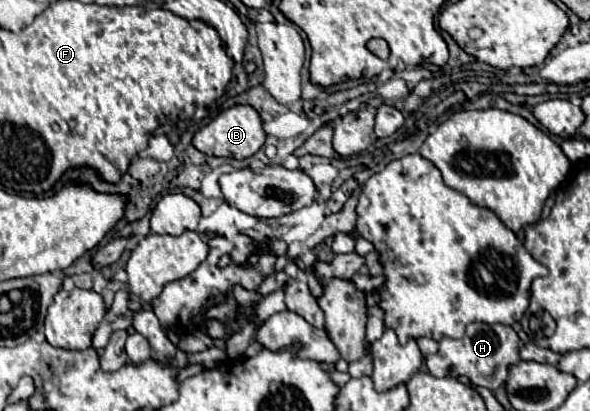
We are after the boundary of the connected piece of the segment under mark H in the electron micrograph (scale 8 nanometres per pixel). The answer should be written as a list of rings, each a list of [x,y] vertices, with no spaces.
[[[473,322],[467,326],[465,336],[455,340],[455,338],[443,338],[439,342],[439,352],[433,356],[427,356],[427,368],[433,376],[453,376],[457,378],[459,374],[465,374],[475,386],[485,386],[489,390],[495,390],[499,386],[503,386],[503,382],[507,380],[507,366],[511,362],[519,362],[519,336],[515,334],[515,330],[511,326],[505,324],[479,324]]]

